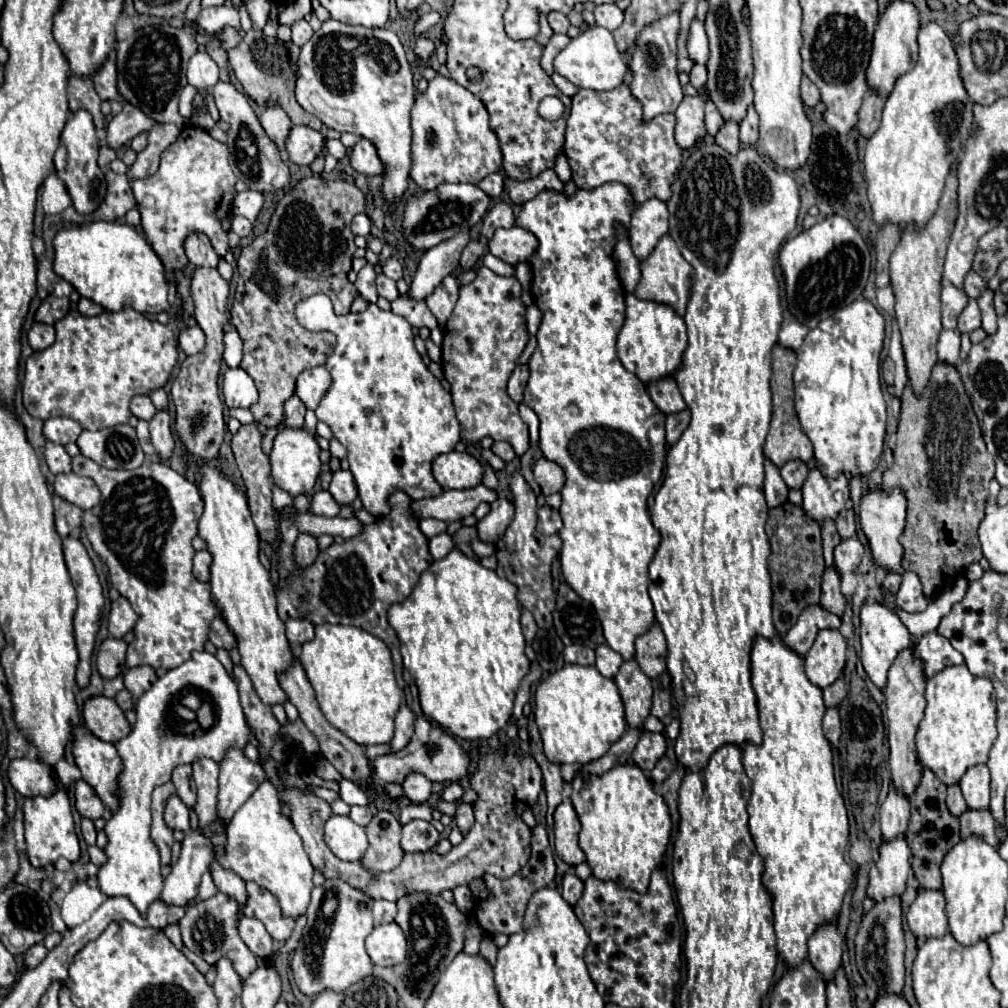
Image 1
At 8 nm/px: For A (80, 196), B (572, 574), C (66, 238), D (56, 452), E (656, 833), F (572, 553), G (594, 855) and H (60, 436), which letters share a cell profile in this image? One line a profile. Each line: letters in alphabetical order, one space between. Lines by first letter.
A
B F
C
D
E G
H

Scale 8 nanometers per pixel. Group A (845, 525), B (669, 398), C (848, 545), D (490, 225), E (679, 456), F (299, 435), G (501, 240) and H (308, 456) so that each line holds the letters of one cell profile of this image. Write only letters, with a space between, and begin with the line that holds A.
A
B
C
D
E
F H
G

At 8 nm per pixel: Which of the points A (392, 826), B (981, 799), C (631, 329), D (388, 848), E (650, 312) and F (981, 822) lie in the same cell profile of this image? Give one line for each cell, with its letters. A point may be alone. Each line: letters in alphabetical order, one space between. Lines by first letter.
A D
B
C E
F

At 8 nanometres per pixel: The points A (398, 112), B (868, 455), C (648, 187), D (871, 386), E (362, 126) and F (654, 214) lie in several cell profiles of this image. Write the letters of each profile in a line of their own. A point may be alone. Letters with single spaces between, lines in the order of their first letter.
A E
B D
C
F

